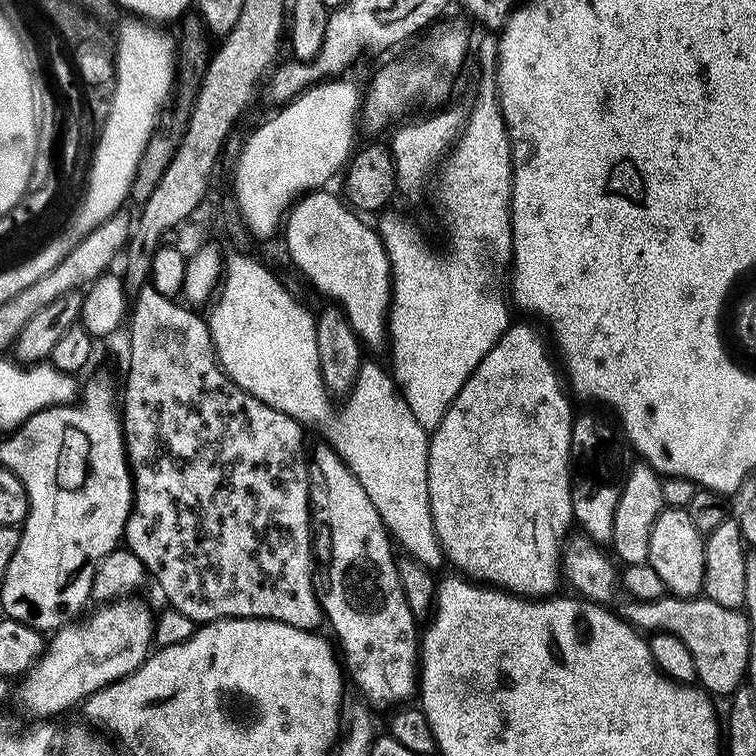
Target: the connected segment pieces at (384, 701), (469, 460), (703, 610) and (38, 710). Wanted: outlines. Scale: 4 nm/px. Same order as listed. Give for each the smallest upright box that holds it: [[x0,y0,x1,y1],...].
[[310,442,420,709],[428,323,574,598],[618,594,750,697],[19,597,155,718]]

